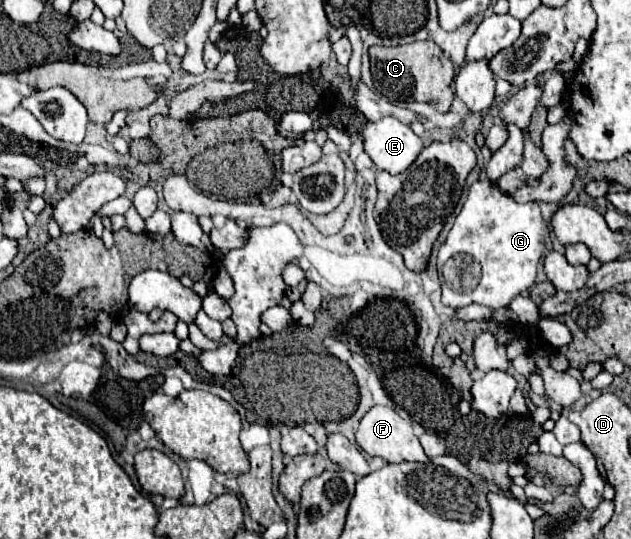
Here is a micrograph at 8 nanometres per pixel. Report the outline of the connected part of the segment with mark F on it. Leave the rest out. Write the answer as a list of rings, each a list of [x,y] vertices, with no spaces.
[[[374,405],[360,421],[360,427],[356,431],[356,443],[362,447],[368,455],[378,455],[388,463],[402,463],[402,461],[422,461],[426,463],[428,457],[418,441],[418,437],[412,431],[412,423],[408,419],[402,419],[394,409]]]

